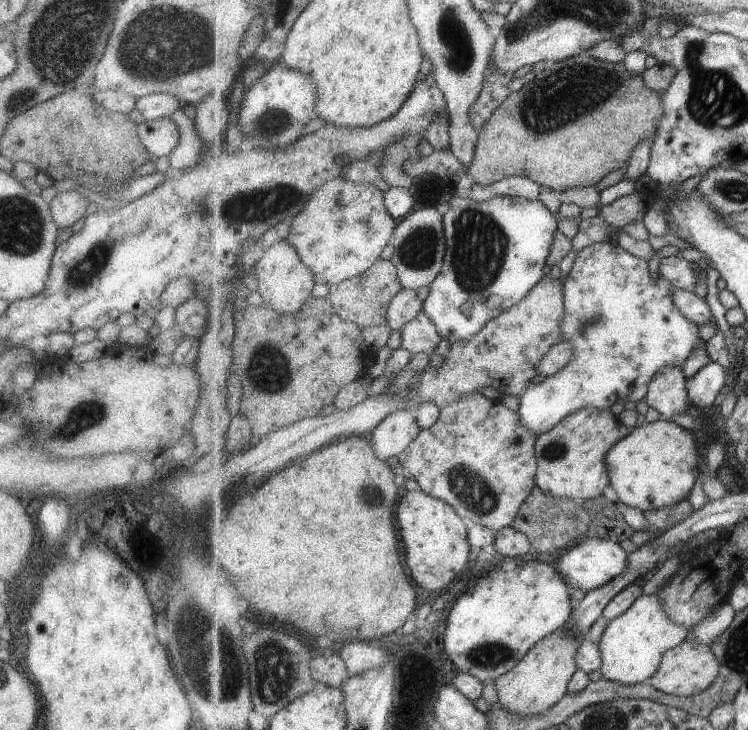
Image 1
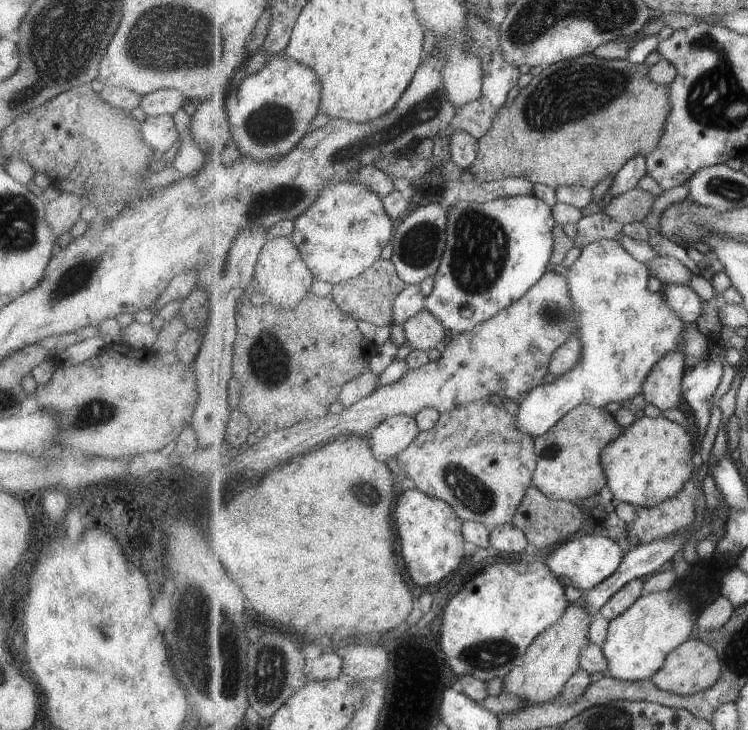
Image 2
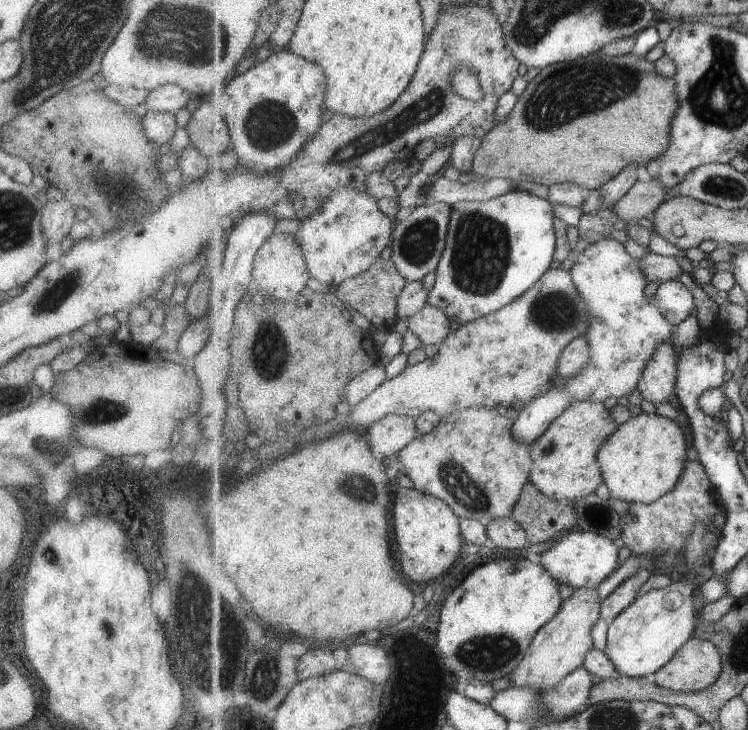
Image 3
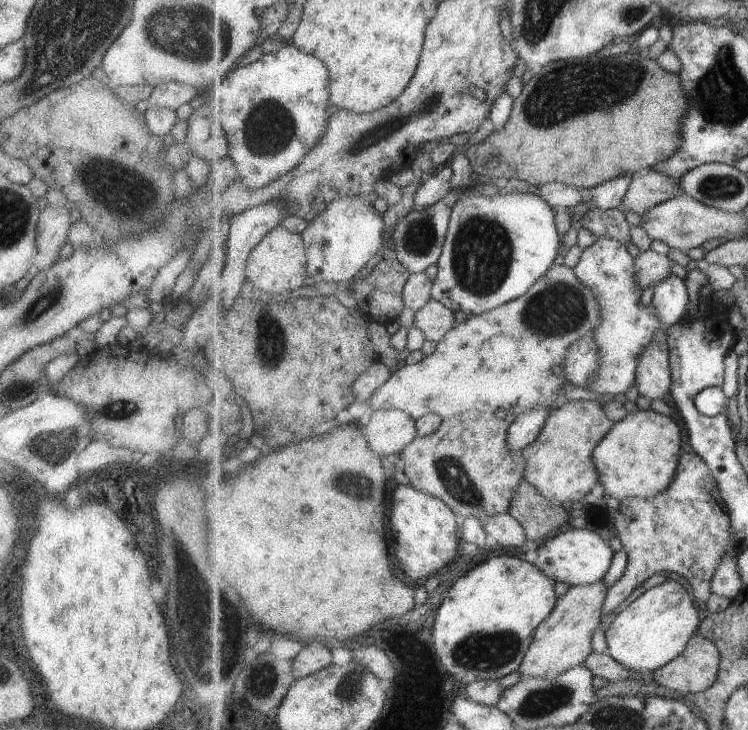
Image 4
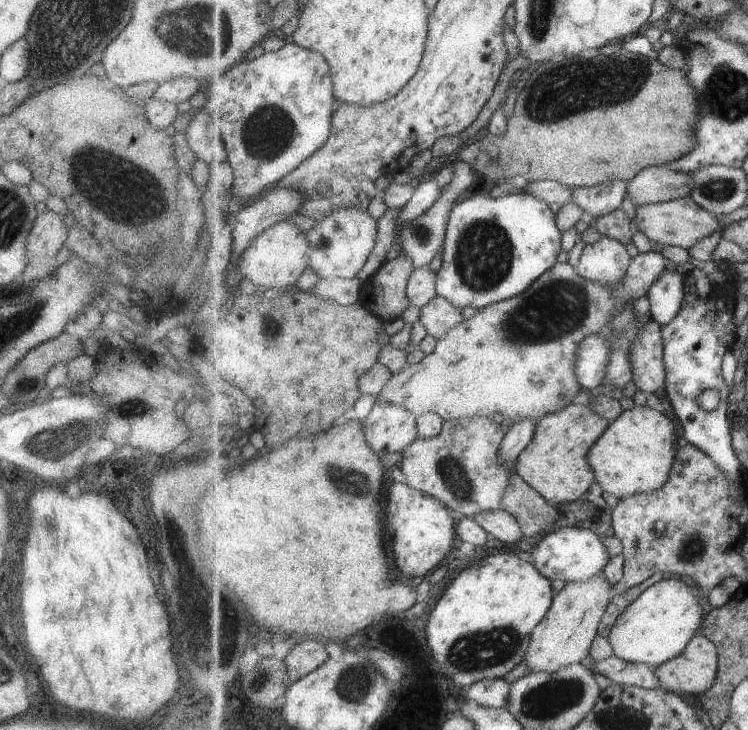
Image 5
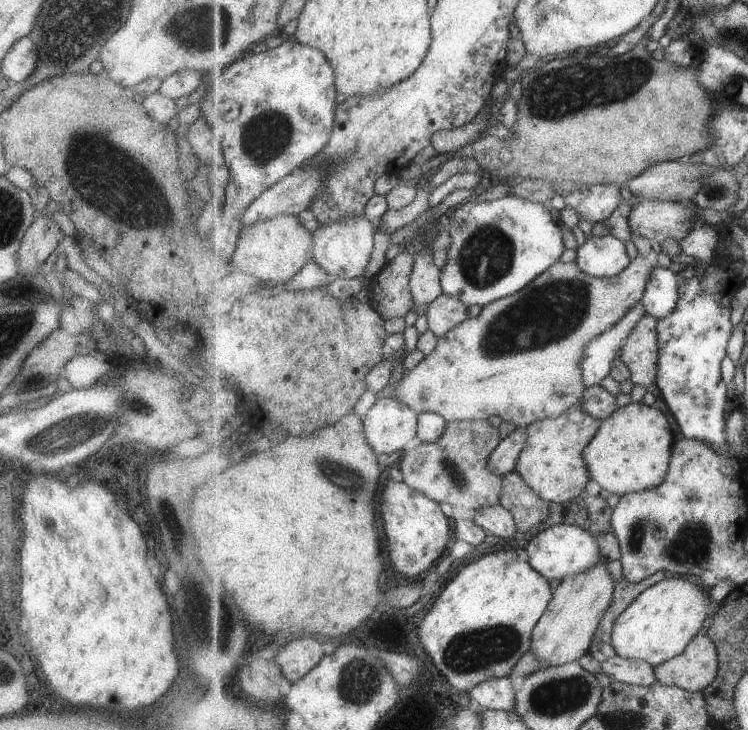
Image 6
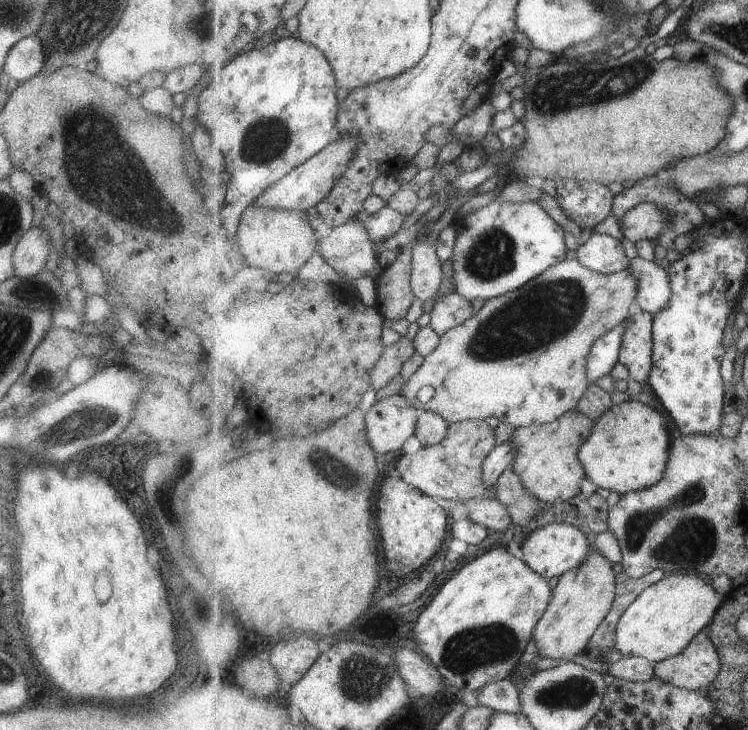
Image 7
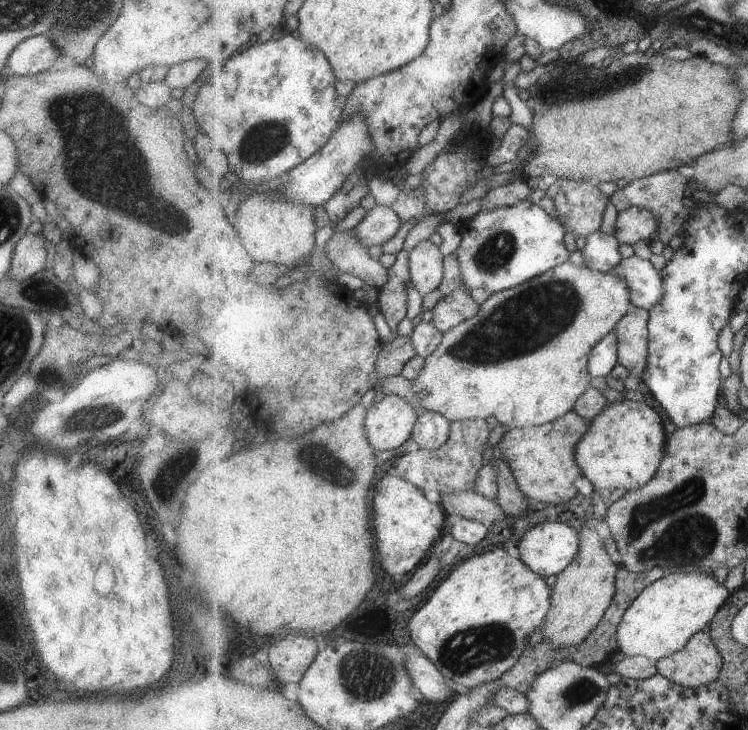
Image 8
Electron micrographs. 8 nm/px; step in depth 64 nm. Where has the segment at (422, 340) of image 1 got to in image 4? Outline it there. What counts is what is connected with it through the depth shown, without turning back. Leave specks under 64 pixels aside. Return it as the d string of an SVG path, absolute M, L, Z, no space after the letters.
M432 298L414 314L414 326L422 331L425 340L439 344L451 330L456 328L454 313L451 308Z

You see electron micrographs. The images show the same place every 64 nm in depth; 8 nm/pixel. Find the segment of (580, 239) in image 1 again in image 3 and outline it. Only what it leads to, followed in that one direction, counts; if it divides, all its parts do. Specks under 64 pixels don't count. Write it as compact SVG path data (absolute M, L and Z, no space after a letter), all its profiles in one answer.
M599 208L597 211L583 213L578 222L583 240L594 243L602 238L617 239L624 244L627 236L627 222L617 216L612 208Z

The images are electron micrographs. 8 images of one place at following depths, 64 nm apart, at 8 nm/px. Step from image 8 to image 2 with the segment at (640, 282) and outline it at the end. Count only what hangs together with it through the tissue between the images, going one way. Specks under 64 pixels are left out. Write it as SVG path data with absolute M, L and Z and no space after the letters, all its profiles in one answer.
M683 284L665 285L665 302L671 306L683 322L697 322L703 314L701 298L689 287Z

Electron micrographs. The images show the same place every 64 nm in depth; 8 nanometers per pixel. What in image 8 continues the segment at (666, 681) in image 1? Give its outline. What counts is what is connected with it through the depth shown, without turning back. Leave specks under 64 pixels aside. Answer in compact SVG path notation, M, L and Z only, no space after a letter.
M709 629L695 634L687 646L656 662L658 673L682 687L699 688L717 680L724 658Z

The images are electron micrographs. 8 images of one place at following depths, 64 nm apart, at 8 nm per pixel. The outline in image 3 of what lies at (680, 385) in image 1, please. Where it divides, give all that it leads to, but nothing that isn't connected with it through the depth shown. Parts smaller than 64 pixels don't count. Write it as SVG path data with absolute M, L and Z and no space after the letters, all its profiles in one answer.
M671 341L661 344L657 352L655 352L653 360L647 364L647 368L643 372L643 378L639 380L637 386L644 399L655 404L663 404L663 402L667 402L673 396L677 387L677 378L682 371L677 368L677 364L679 364L679 352L677 352L676 346Z

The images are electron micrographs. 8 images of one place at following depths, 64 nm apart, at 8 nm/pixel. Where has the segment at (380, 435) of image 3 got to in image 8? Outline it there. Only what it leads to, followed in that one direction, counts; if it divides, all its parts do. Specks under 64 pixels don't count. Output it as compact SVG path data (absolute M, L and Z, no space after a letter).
M386 396L380 402L375 402L368 410L366 417L366 432L368 440L376 451L395 450L403 446L409 438L412 438L418 424L420 409L413 408L405 398L401 396Z

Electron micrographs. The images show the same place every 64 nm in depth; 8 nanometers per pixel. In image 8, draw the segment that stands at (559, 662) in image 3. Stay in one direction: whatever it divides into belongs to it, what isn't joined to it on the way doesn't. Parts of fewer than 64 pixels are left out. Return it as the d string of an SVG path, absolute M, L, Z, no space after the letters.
M587 522L587 526L583 530L579 530L579 536L581 536L581 542L583 542L581 544L581 554L561 574L558 574L557 582L555 582L555 586L552 588L551 608L547 612L545 620L540 624L540 631L542 638L547 640L555 650L578 646L585 641L585 638L603 620L603 616L605 616L607 609L610 608L616 597L616 581L621 567L615 564L614 559L605 550L605 546L603 546L604 531L598 527L599 524L599 522Z

